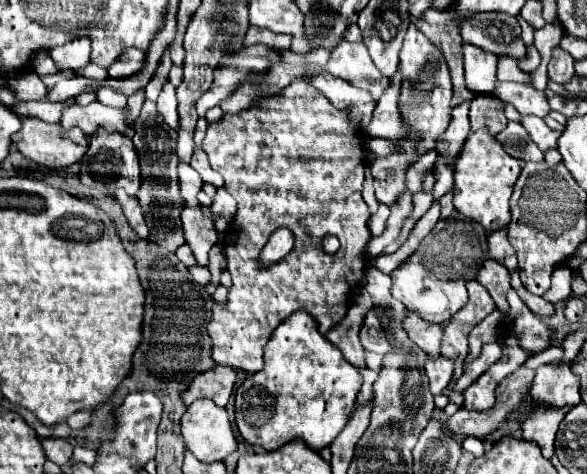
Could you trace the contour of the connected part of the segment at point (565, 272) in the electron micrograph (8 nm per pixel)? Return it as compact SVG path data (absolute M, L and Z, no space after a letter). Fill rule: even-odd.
M559 266L553 272L553 280L551 280L551 288L547 290L545 298L555 304L559 300L567 300L571 296L571 268L567 266Z

